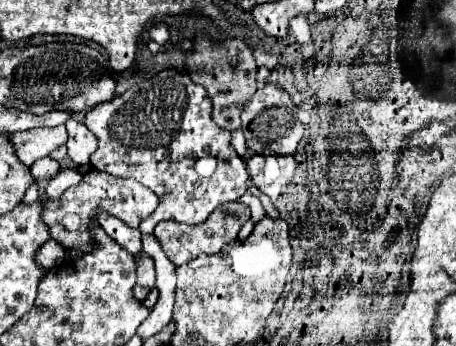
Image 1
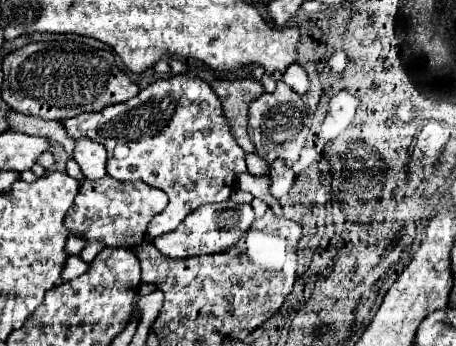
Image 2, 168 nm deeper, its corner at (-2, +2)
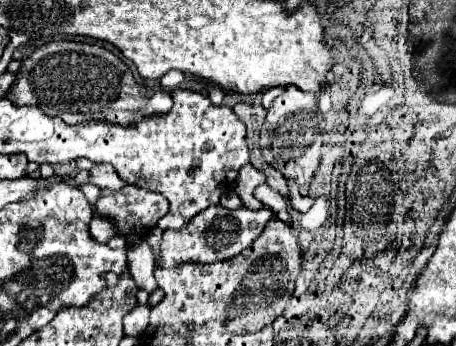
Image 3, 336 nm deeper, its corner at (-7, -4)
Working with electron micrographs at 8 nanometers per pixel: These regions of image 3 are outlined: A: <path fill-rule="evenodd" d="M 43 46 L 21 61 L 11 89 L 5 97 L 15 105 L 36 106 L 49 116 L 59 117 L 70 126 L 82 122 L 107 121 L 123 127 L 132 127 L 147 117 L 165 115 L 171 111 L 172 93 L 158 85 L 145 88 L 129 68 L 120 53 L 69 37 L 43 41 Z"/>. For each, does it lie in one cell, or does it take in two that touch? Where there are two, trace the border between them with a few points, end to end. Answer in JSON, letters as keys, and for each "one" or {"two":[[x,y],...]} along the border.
{"A":"one"}

